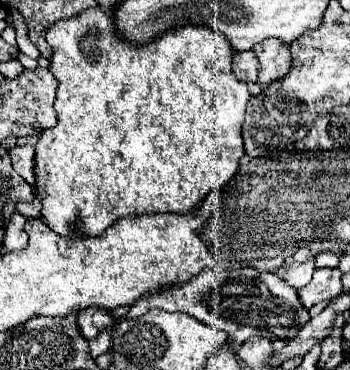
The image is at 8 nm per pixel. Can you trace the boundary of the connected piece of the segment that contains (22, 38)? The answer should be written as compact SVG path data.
M17 28L17 46L21 52L25 52L31 58L39 58L39 50L31 44L31 40L27 38L27 28Z

